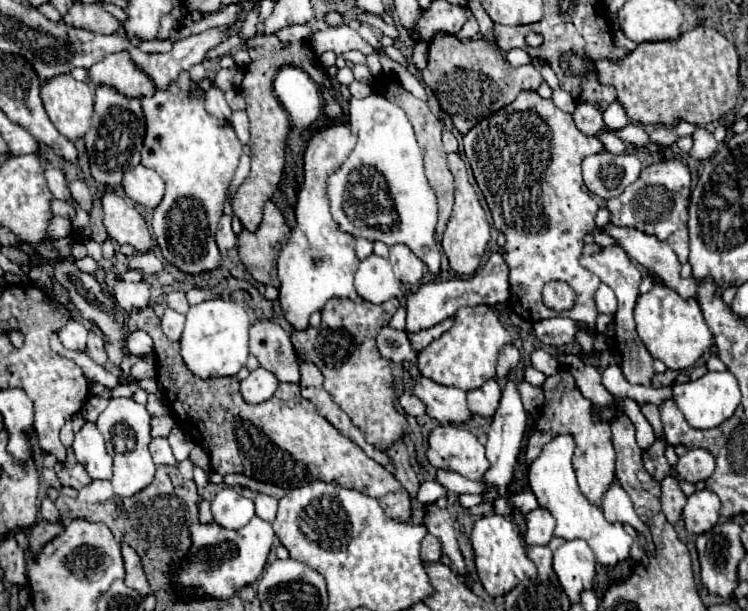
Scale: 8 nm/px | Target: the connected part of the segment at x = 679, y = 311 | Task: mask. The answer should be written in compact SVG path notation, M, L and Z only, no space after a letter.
M656 284L648 294L642 294L638 298L634 318L636 318L636 332L644 342L646 350L654 358L662 360L670 370L686 370L694 366L698 358L706 354L714 344L714 336L702 316L698 302L694 298L684 300L682 296L678 296L678 292L662 284Z

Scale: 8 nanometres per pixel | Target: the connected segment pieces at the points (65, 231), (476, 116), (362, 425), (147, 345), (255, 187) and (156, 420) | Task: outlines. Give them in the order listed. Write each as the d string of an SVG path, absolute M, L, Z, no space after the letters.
M55 216L48 226L47 237L57 240L71 234L71 221L65 217Z
M436 34L434 40L430 42L430 60L428 60L428 66L422 70L422 78L434 90L436 98L440 100L442 110L452 118L460 134L466 134L470 128L474 128L474 124L478 124L486 116L512 104L522 90L536 90L544 82L544 78L532 64L524 64L518 68L510 66L506 58L502 56L502 52L498 50L498 46L490 44L488 40L466 40L464 42L448 34Z
M332 298L322 308L320 328L308 328L294 332L292 336L296 352L314 362L324 374L324 386L332 394L334 402L364 432L366 440L380 450L386 450L392 442L402 438L406 428L404 414L398 414L394 408L394 378L390 362L376 350L376 334L392 320L398 306L400 302L396 298L378 306L370 302L358 304L352 300Z
M142 330L132 332L126 338L126 344L128 344L128 352L132 356L146 356L146 354L152 352L152 338L146 332L142 332Z
M274 34L272 36L254 36L254 38L246 40L246 50L248 50L252 62L244 68L244 80L238 90L240 90L242 98L246 100L246 114L250 118L252 170L250 170L248 178L240 184L238 192L234 194L232 208L234 208L234 214L242 220L242 226L246 230L254 232L262 220L264 202L274 194L274 190L282 178L284 146L286 146L286 136L290 132L288 122L286 122L286 110L272 92L272 80L282 66L296 66L296 68L302 68L304 72L308 72L310 78L316 78L318 84L322 84L324 70L322 70L320 62L316 64L316 56L306 42L284 44Z
M166 414L166 416L152 416L152 420L150 420L150 428L152 428L152 438L158 438L158 436L168 436L170 434L170 430L174 428L174 418L170 416L170 414Z

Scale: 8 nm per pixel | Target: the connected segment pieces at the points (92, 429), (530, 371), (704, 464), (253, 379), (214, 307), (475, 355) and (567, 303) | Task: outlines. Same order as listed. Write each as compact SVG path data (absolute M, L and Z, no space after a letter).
M86 422L74 438L76 460L86 468L92 480L110 480L112 478L112 458L106 452L104 438L98 432L96 424Z
M531 365L525 368L525 380L536 387L542 387L546 379L545 375L534 369Z
M688 450L684 456L678 458L674 466L674 478L676 480L686 480L686 482L700 482L708 480L714 472L714 456L708 450Z
M258 366L256 370L250 372L250 376L246 380L240 382L240 392L246 402L260 404L260 402L266 402L276 392L278 384L280 382L272 372Z
M214 298L202 304L190 306L186 314L184 334L180 338L180 354L186 366L200 378L234 376L242 366L246 366L250 324L252 322L246 310L234 300Z
M472 306L460 308L454 316L454 328L446 332L440 340L434 340L418 354L420 374L442 384L454 386L464 392L480 388L484 382L496 376L498 352L504 344L510 344L510 332L498 322L490 306Z
M550 282L544 286L544 304L552 310L569 310L575 302L575 292L566 282Z

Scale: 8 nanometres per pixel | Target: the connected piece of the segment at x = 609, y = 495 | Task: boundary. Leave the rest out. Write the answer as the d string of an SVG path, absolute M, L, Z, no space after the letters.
M614 480L614 484L610 484L610 488L604 492L604 496L602 496L602 512L604 512L604 516L606 516L608 522L628 522L628 524L634 526L638 532L642 532L644 538L646 538L646 544L648 544L650 552L654 552L650 528L648 528L646 522L642 522L642 520L638 518L630 496L628 496L626 490L618 484L618 480Z

